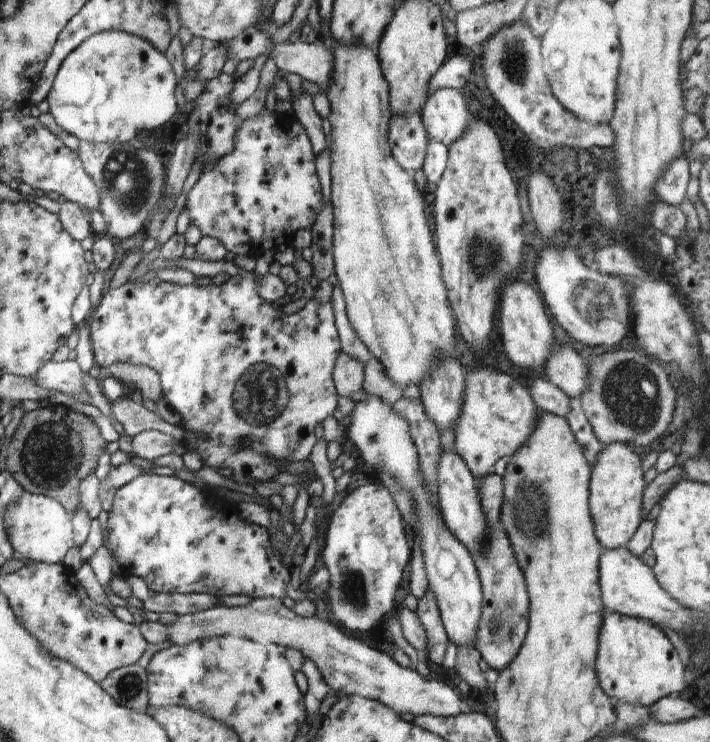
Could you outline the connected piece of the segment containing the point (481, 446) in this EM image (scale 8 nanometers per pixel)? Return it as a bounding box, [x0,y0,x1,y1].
[454,368,540,479]

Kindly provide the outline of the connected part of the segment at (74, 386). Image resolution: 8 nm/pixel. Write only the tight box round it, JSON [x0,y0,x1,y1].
[33,358,88,403]

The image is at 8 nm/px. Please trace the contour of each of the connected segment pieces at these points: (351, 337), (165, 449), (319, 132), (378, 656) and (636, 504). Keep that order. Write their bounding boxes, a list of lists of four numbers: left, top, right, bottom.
[[329,285,371,366],[132,429,180,460],[292,92,327,156],[167,597,466,719],[589,443,647,549]]

